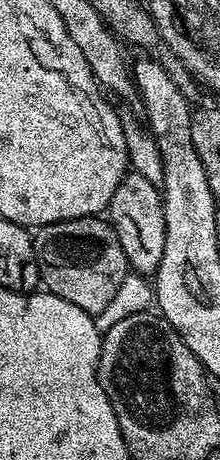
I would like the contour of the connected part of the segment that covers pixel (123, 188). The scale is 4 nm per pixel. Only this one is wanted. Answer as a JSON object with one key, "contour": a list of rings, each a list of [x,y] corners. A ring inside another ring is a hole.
{"contour":[[[135,171],[129,172],[122,183],[118,183],[108,204],[106,217],[118,235],[118,243],[122,243],[129,270],[140,275],[155,274],[162,263],[162,251],[166,251],[166,219],[161,190]]]}

